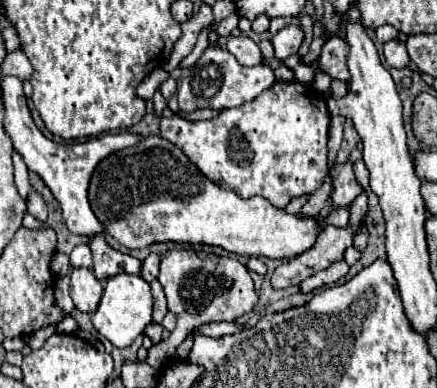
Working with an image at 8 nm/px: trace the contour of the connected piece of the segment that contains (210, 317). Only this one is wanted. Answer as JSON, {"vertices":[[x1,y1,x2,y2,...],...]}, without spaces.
{"vertices":[[183,249,183,251,169,251,161,257,161,271,159,283,163,285,167,297,167,309,177,317,177,325,169,339,163,339,159,345,149,349,147,363,153,369,159,369,165,359,175,357,177,345,183,343,187,331,199,329,209,323,221,321,235,321,237,317,253,311,259,301,259,295,253,287,253,279,243,263,231,257,205,257,201,253]]}

